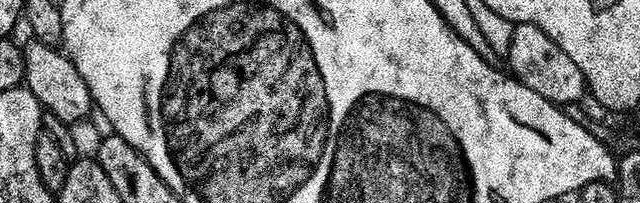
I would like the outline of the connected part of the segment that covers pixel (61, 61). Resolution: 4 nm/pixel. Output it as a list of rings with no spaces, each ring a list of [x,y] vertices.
[[[26,20],[21,21],[16,31],[16,43],[24,50],[25,85],[38,98],[41,107],[51,115],[53,113],[59,123],[74,126],[76,122],[82,121],[91,111],[93,112],[92,92],[86,86],[81,72],[65,53],[34,39],[33,28]]]

